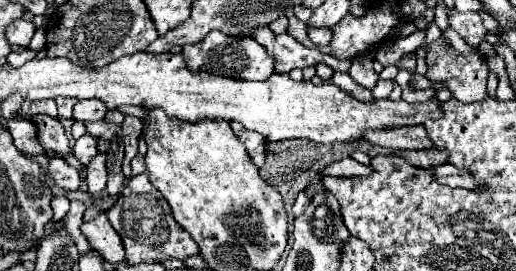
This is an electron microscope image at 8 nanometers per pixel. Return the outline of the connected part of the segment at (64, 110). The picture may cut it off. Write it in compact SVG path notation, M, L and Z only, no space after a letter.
M57 97L57 107L59 107L59 117L65 117L65 119L71 119L73 115L73 105L79 101L75 97Z

